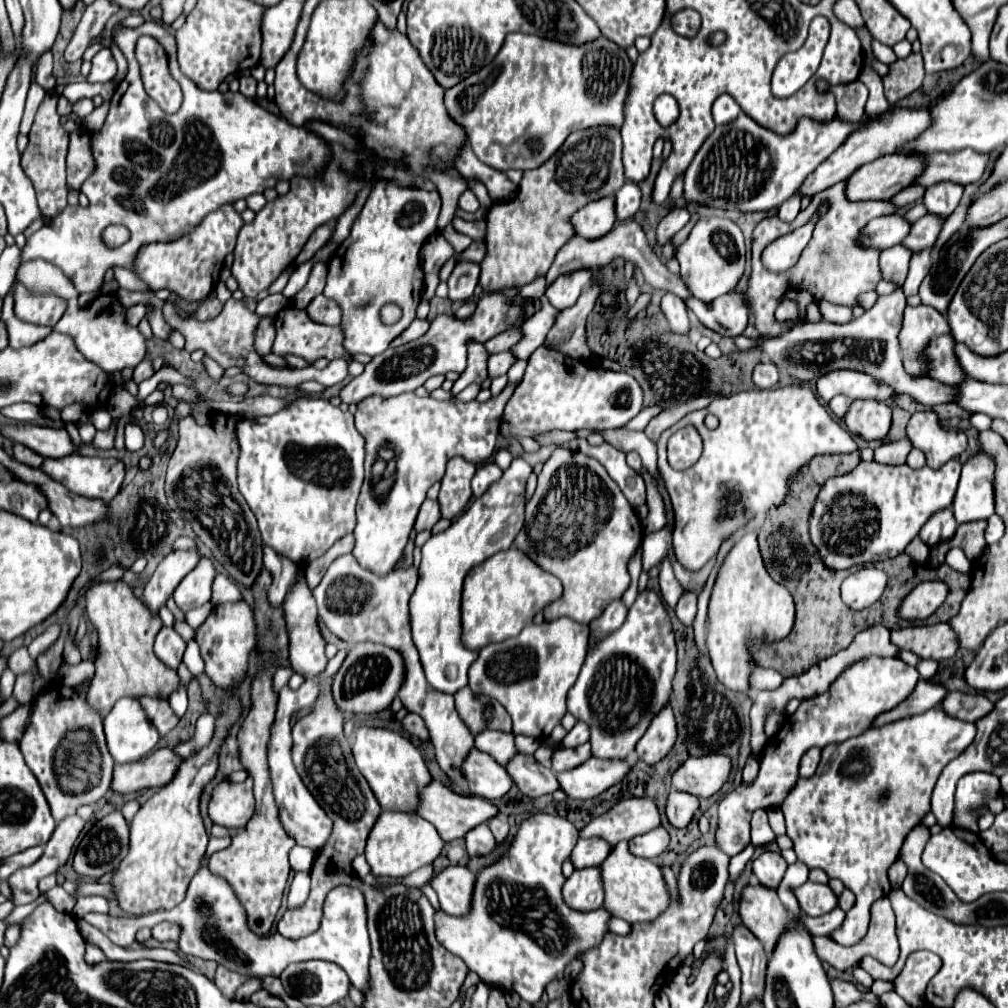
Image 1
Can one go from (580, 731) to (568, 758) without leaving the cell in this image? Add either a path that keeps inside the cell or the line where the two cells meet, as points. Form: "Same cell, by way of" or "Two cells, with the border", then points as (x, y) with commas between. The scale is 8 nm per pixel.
Two cells, with the border (560, 748), (572, 749), (578, 747), (579, 745), (584, 745), (585, 743), (589, 742)

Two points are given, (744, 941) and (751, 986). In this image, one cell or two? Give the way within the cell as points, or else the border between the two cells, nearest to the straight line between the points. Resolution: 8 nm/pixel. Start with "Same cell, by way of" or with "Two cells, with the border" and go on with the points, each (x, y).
Same cell, by way of (758, 954)

